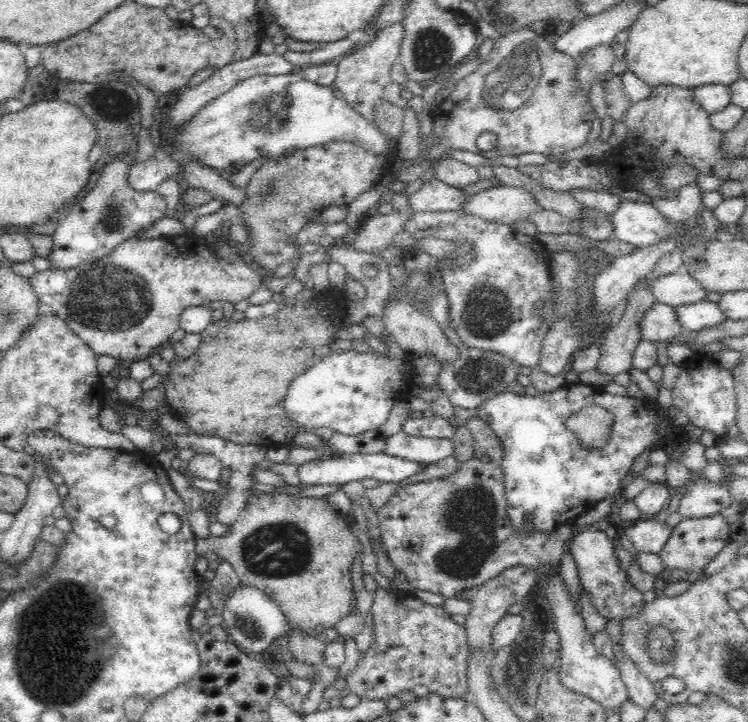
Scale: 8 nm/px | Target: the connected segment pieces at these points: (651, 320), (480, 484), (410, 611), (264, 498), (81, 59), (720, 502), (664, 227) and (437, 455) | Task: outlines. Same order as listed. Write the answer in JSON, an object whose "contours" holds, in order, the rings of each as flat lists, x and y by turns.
{"contours":[[[654,300,652,306,640,318,640,340,665,340,671,342,675,337,683,334,680,323,676,321,674,309,667,304]],[[473,458,460,462,458,471,447,478,401,486,376,510,376,514,389,560,406,576,410,587,434,592,444,599,472,593,483,582,516,564,529,566,543,577,548,576,548,566,559,564,562,553,570,544,570,538,578,530,575,525,568,524,558,527,554,532,516,532,507,515,502,467,492,461,483,462]],[[378,585,372,596,373,640,346,678,350,693,360,699,386,701,389,696,421,685,444,699,464,699,469,693,466,674,469,645,463,626,454,624,441,605,424,603,411,594]],[[288,488,252,493,226,534,196,538,194,542,196,559,208,553,216,554,220,561,230,564,242,585,260,589,270,600,276,601,292,630,298,629,317,638,326,628,334,627,345,618,356,604,350,565,354,554,360,550,360,541,350,532,350,524,346,524,344,516,330,506,328,498,298,496]],[[126,2,111,10,104,18,97,20,88,30,76,32,76,36,70,36,68,42,60,40,58,44,44,46,41,63,46,66,50,74,62,80,74,80,74,82,88,82,98,84,104,80,117,80,114,74,122,72,142,86,146,86,155,94,164,94,175,88,184,86,198,70,209,66,222,68,232,62,232,56,238,48,239,40,234,34,234,27,224,24,224,33,221,38,210,39,188,21,169,19,164,9,146,7,138,3]],[[706,478,700,479,695,486,691,488,684,496,677,499,678,509,677,511,683,517,684,522,691,516,691,520,694,520,694,516,708,516,712,514,718,514,722,512,728,504,730,504,732,496,728,493,726,483,716,484,712,483]],[[622,200,618,209,605,218,612,223,612,238,636,247,654,244,681,228,681,224,669,224,654,206,646,202]],[[398,431,386,440,384,453,390,456,422,463,426,466,454,454,454,441,449,438,424,438]]]}

